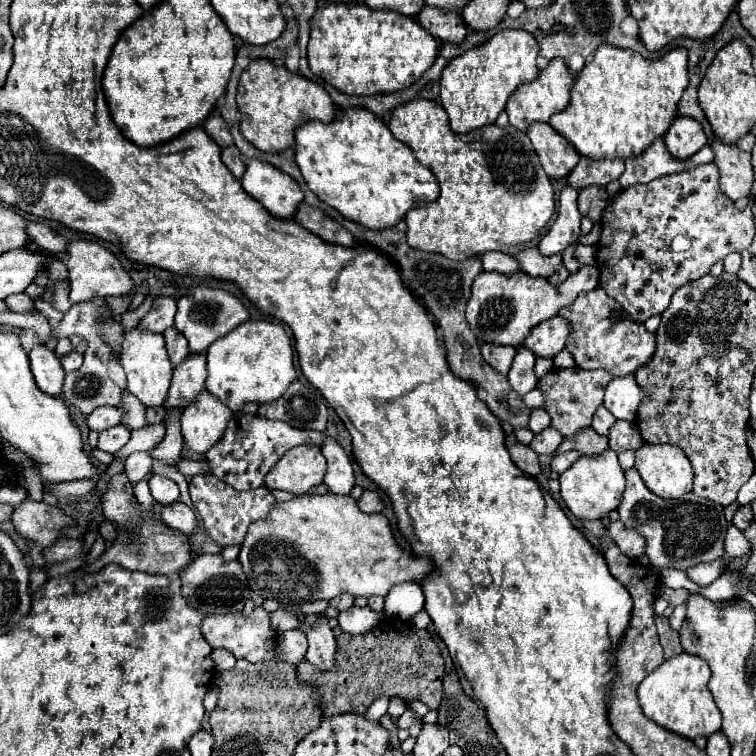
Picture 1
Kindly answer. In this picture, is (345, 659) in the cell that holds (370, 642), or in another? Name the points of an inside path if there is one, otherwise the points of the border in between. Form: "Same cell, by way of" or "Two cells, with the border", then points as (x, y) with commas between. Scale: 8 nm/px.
Same cell, by way of (359, 644), (347, 653)

